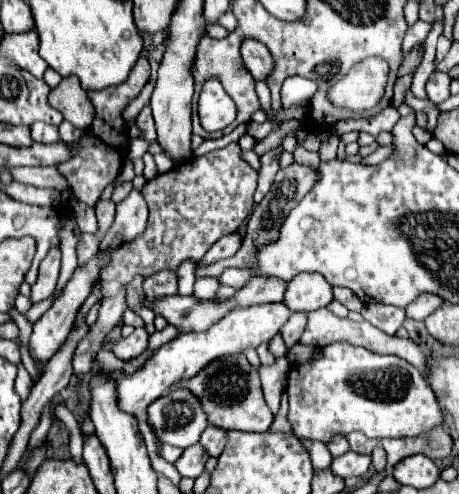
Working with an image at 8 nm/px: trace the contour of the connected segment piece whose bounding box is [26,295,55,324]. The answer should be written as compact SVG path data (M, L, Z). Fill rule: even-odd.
M53 295L49 298L35 303L32 305L30 310L26 313L27 319L34 324L51 306L53 305L55 298L53 298Z

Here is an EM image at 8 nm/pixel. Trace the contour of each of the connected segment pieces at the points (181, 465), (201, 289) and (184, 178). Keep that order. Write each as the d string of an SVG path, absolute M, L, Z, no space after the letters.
M195 444L195 446L183 450L181 458L179 458L173 466L177 468L177 472L179 472L183 478L197 478L197 476L201 476L207 458L209 458L209 456L207 456L207 452L201 448L201 444Z
M202 277L196 279L193 294L199 301L207 301L215 296L219 287L218 277Z
M229 144L223 150L191 158L181 166L175 166L167 174L157 174L143 186L143 196L151 210L151 220L143 236L135 242L123 244L117 252L111 252L109 264L99 270L101 282L101 308L95 322L95 330L77 346L73 356L75 374L89 374L93 366L93 352L99 350L103 338L121 322L127 310L125 286L135 276L151 276L161 270L177 270L185 260L199 264L205 252L221 236L241 228L249 212L253 210L253 192L257 188L257 172L241 160L239 144Z

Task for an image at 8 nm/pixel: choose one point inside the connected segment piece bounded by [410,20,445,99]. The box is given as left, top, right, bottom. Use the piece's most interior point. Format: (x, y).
(426, 68)

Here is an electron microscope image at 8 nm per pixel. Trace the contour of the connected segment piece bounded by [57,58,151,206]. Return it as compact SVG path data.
M139 58L135 68L131 70L131 76L127 78L127 82L123 82L115 88L105 88L103 92L89 92L89 100L95 106L95 122L87 130L87 134L81 138L81 142L75 144L77 156L73 156L71 160L57 166L59 172L63 172L63 176L67 178L71 192L79 202L83 202L87 206L95 206L95 202L99 200L105 186L111 184L117 178L119 170L123 168L123 162L127 160L125 152L129 146L129 132L127 132L127 124L125 124L121 112L133 98L139 96L141 88L149 80L149 72L151 72L149 60Z

